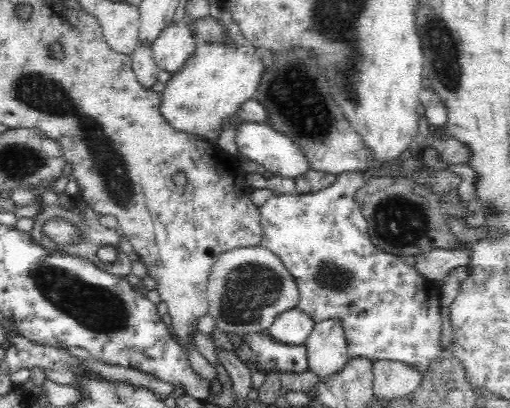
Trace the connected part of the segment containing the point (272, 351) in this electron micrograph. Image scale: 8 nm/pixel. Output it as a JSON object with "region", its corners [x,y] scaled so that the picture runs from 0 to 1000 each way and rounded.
{"region":[[[527,814],[476,826],[478,843],[463,868],[473,885],[488,892],[500,882],[508,900],[492,902],[506,909],[547,907],[592,914],[606,907],[606,868],[600,846],[555,846],[539,838]]]}

